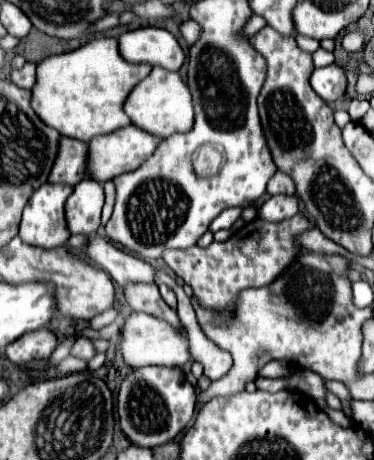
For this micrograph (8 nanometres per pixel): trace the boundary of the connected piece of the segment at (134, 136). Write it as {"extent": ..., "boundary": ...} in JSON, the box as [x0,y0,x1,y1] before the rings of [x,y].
{"extent":[88,124,162,182],"boundary":[[[130,124],[130,126],[122,128],[122,130],[104,134],[104,136],[96,136],[88,144],[88,148],[90,148],[88,172],[92,172],[90,176],[96,178],[98,182],[106,182],[106,180],[112,180],[114,176],[136,170],[140,164],[144,164],[152,156],[152,152],[156,150],[156,146],[160,142],[162,142],[162,138],[158,138],[158,136],[154,136],[150,132],[144,132],[142,128],[138,128],[134,124]]]}

